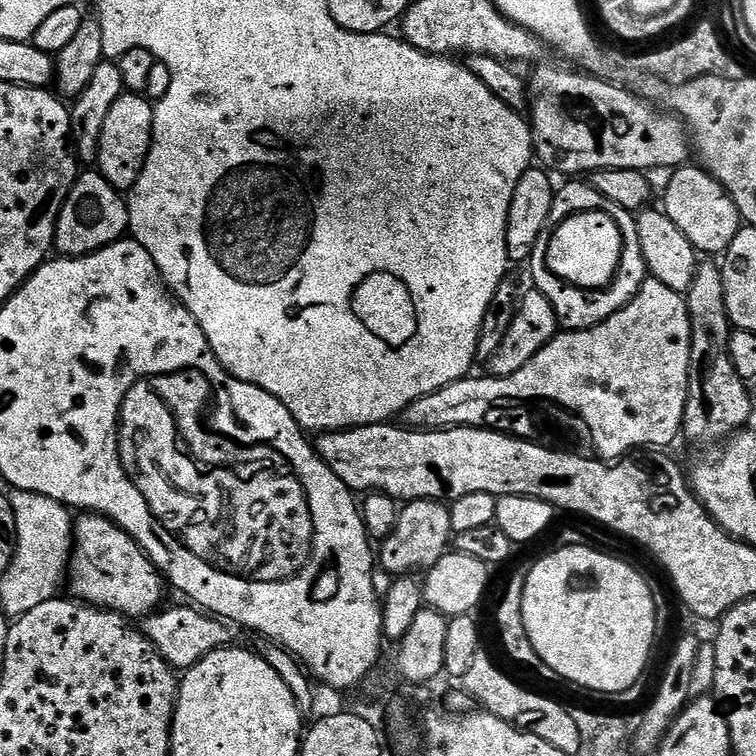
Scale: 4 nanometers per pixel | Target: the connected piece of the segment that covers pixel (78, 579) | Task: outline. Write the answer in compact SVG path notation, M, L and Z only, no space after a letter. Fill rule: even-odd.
M84 514L81 517L74 524L74 547L66 573L67 587L72 587L71 595L94 608L105 608L108 612L118 612L129 618L143 618L157 611L161 607L160 599L164 596L166 581L152 565L151 558L114 521L95 514Z

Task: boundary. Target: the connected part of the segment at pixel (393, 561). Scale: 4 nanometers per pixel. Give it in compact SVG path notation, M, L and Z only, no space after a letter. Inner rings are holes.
M409 500L400 508L394 530L379 545L379 567L381 564L392 578L408 578L413 574L423 573L433 568L438 558L449 551L453 536L447 503L439 500Z

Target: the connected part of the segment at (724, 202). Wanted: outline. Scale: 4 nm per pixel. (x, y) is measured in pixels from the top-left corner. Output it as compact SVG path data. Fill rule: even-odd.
M681 166L671 173L668 185L664 188L664 205L662 211L664 215L690 238L690 242L695 246L697 253L717 252L723 254L727 252L730 242L740 233L742 221L738 206L730 198L728 190L721 186L716 179L703 167Z

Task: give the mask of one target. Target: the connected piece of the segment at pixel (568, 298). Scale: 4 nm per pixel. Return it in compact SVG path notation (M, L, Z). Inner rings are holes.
M568 182L568 185L557 191L554 198L554 206L550 210L550 218L546 218L546 226L542 226L542 234L538 238L538 242L532 247L532 258L530 267L532 267L532 280L535 291L540 292L554 306L556 311L556 319L565 329L575 330L577 328L593 328L595 324L601 324L602 321L611 318L620 308L625 308L630 301L638 294L638 290L644 284L646 279L646 269L644 267L644 259L642 258L642 246L638 246L638 226L636 225L636 216L628 212L622 206L618 206L618 202L610 202L610 198L606 198L602 194L598 194L598 190L592 188L591 183L576 184L580 182ZM587 211L605 212L611 215L612 220L617 220L621 225L621 231L625 236L625 252L624 261L620 268L620 276L616 276L616 284L612 284L612 288L608 288L608 292L600 292L600 296L588 296L588 292L576 292L576 288L568 288L568 282L563 280L552 268L548 274L544 268L544 260L542 260L542 252L546 250L544 244L548 244L546 238L550 228L560 228L566 226L566 222L572 222L572 218L582 218L582 214Z

